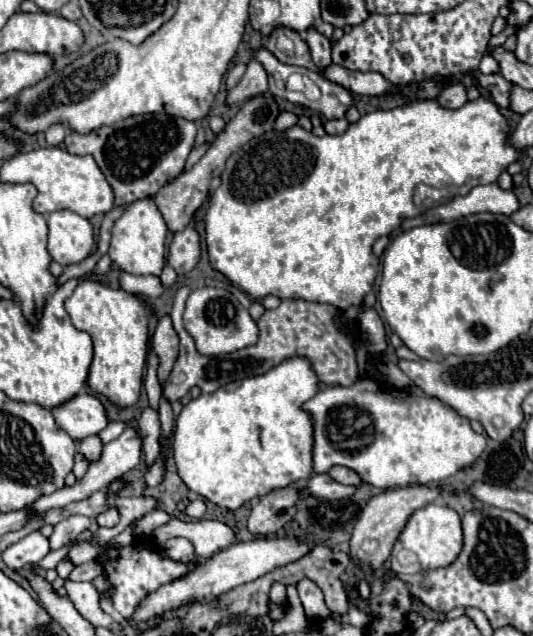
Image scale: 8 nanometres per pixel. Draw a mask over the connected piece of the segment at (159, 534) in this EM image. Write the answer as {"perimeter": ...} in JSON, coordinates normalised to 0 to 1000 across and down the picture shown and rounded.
{"perimeter":[[[321,813],[317,822],[295,829],[287,835],[287,847],[302,857],[321,844],[347,844],[362,854],[366,869],[377,879],[396,879],[396,873],[403,873],[407,866],[430,860],[441,851],[441,838],[433,829],[426,829],[415,819],[362,819],[362,822],[347,822],[340,816]]]}

